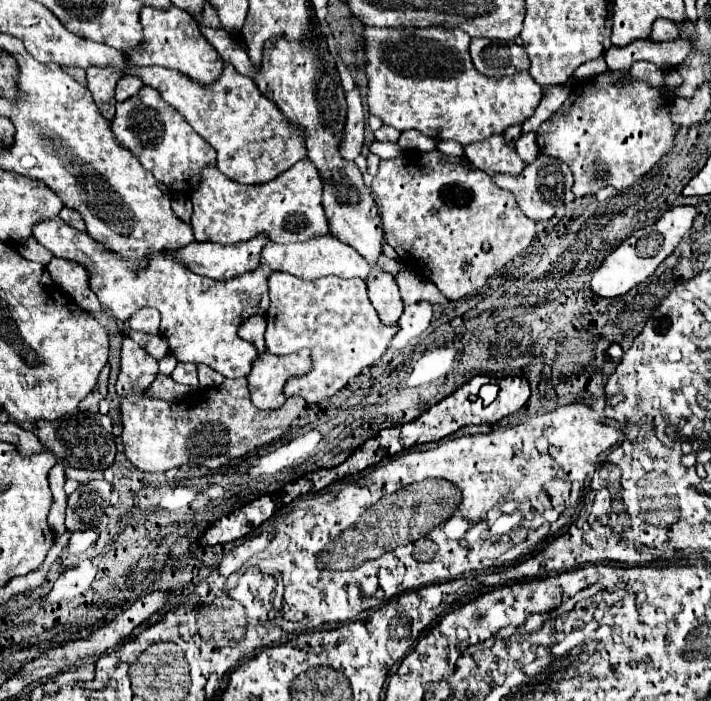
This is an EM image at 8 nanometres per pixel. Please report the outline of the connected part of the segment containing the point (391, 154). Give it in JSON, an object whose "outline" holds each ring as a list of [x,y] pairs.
{"outline":[[[373,142],[369,150],[383,160],[393,160],[401,156],[401,148],[397,144],[387,144],[387,142]]]}

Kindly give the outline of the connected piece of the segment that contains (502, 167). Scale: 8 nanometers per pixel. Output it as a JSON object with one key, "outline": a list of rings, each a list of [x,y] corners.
{"outline":[[[495,134],[485,142],[465,146],[465,154],[479,170],[485,170],[487,174],[507,172],[517,176],[525,168],[517,152],[505,144],[503,134]]]}

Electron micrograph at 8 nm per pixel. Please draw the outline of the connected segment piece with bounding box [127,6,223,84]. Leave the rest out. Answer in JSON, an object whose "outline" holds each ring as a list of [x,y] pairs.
{"outline":[[[171,6],[169,10],[143,8],[141,24],[143,24],[143,42],[135,50],[127,52],[129,62],[133,62],[135,66],[175,68],[177,72],[185,74],[197,84],[217,82],[219,74],[223,72],[223,60],[219,58],[215,48],[201,36],[197,22],[185,10],[179,10],[175,6]]]}

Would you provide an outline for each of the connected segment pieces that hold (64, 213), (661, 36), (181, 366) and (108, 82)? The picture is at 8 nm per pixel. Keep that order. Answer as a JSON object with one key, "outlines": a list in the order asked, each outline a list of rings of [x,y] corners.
{"outlines":[[[[63,208],[61,212],[59,212],[59,218],[63,220],[63,222],[67,222],[71,228],[75,228],[75,230],[85,230],[85,224],[83,224],[83,218],[75,212],[75,210],[69,210],[69,208]]],[[[655,20],[653,22],[653,28],[651,28],[651,40],[657,40],[657,42],[665,42],[665,40],[675,40],[679,36],[679,30],[677,30],[677,24],[671,22],[671,20]]],[[[179,362],[175,366],[175,370],[171,372],[171,378],[179,384],[187,384],[187,386],[193,386],[193,388],[199,388],[199,382],[197,382],[197,366],[195,364],[185,364],[185,362]]],[[[91,68],[87,70],[87,86],[93,94],[93,100],[97,104],[97,108],[101,110],[101,114],[111,120],[115,114],[115,82],[121,78],[123,74],[115,72],[115,70],[105,70],[105,68]]]]}

